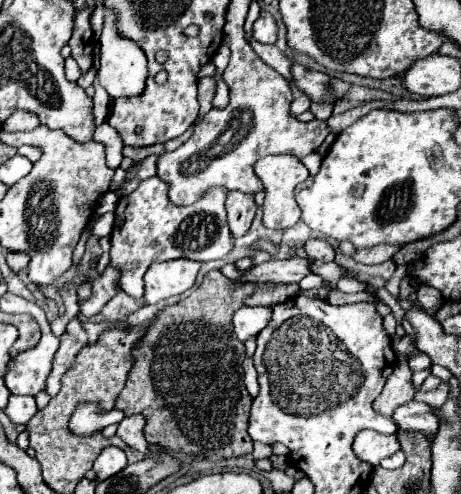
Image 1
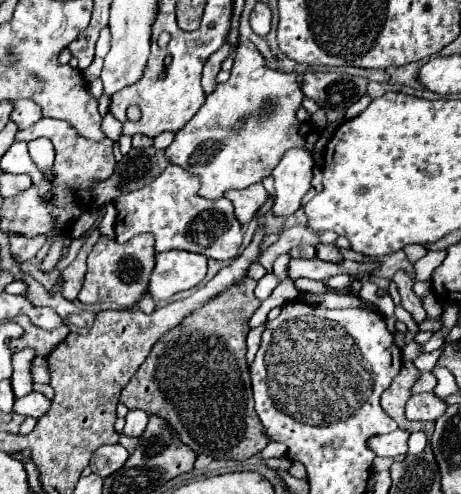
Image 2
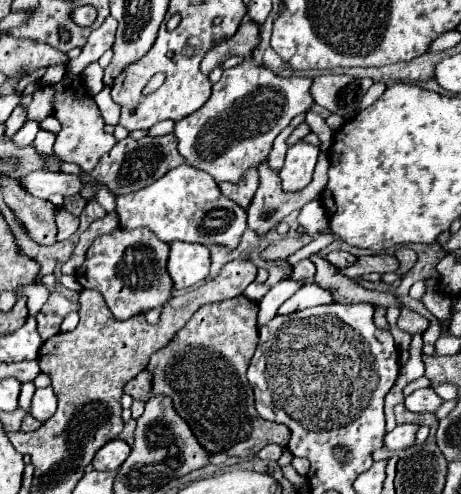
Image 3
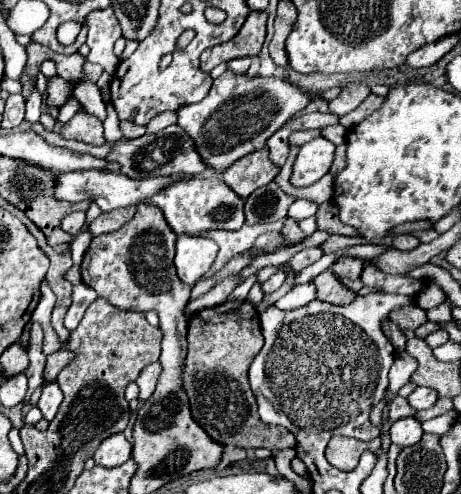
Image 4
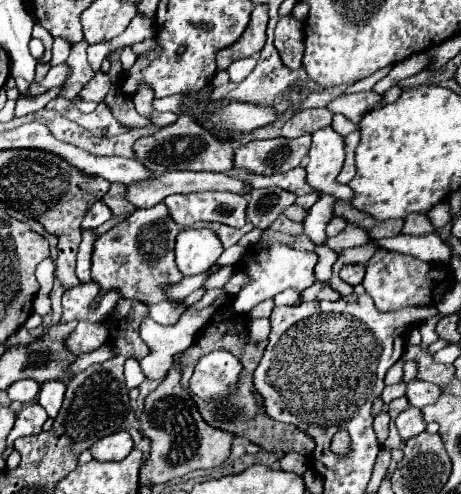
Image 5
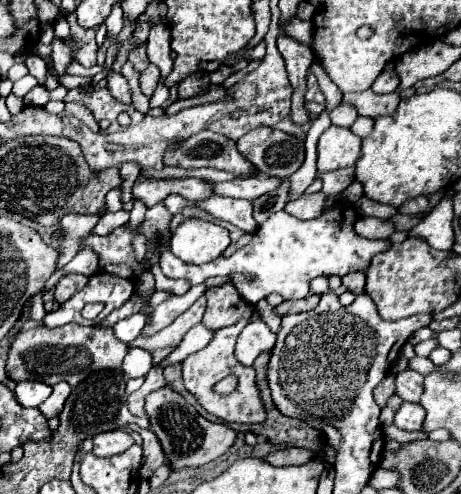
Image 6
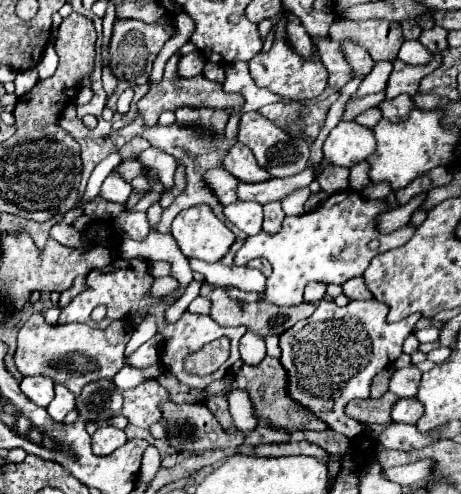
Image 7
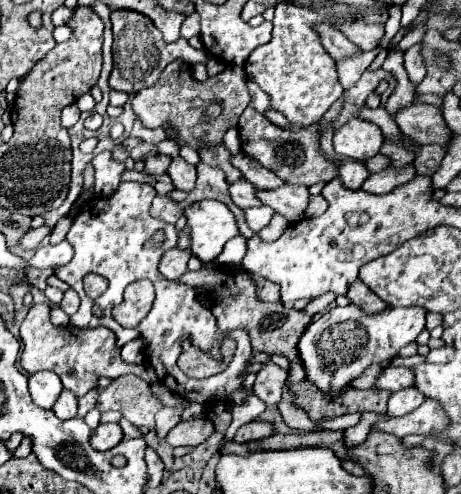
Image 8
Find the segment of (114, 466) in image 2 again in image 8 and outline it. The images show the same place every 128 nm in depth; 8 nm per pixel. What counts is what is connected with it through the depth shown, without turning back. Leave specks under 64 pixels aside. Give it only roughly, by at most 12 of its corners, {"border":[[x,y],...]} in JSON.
{"border":[[120,424],[92,430],[94,450],[112,450],[122,440]]}

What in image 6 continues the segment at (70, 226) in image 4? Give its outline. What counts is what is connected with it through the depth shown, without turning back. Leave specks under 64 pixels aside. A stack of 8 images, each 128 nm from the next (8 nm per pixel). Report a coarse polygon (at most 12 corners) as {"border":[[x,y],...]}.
{"border":[[114,188],[106,194],[106,210],[122,208],[122,190]]}

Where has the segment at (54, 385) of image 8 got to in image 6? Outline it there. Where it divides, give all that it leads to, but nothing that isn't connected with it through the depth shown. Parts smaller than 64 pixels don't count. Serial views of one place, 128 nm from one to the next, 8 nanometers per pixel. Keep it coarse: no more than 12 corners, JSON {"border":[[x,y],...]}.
{"border":[[18,382],[16,400],[40,406],[52,392],[44,382]]}

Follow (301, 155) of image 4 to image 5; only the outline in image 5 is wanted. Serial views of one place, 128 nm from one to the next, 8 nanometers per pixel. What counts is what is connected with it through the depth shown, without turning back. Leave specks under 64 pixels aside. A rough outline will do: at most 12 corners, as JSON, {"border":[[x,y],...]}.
{"border":[[332,126],[312,134],[306,180],[314,190],[352,202],[336,182],[346,158]]}

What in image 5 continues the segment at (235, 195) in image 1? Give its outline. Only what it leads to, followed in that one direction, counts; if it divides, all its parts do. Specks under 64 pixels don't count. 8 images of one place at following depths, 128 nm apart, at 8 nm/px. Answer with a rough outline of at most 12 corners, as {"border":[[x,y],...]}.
{"border":[[312,136],[252,140],[234,152],[236,168],[288,172],[308,154]]}

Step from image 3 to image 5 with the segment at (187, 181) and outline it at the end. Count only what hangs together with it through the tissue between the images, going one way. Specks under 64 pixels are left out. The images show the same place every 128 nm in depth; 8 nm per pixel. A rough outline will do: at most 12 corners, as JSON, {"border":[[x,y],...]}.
{"border":[[232,192],[172,194],[164,204],[180,226],[242,228],[248,200]]}

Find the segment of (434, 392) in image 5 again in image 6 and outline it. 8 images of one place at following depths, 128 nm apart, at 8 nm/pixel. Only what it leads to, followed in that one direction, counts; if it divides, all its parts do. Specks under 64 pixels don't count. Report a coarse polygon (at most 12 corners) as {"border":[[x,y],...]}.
{"border":[[412,368],[396,374],[396,394],[418,402],[424,376]]}

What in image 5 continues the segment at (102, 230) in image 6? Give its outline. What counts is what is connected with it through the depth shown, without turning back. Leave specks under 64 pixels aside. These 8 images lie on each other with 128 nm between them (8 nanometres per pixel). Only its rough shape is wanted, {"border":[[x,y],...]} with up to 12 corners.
{"border":[[94,230],[82,232],[76,274],[90,282],[92,248],[98,236]]}

